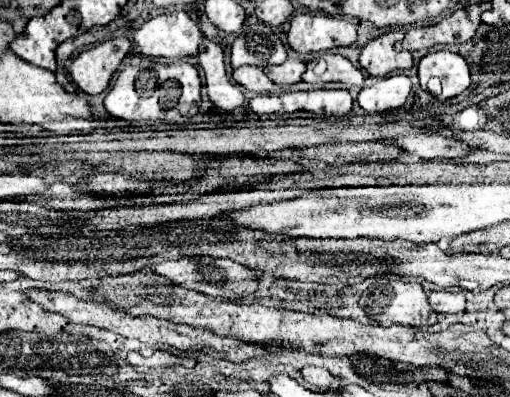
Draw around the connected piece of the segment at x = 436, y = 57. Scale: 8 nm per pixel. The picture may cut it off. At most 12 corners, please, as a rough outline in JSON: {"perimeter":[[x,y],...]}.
{"perimeter":[[434,51],[418,63],[422,89],[442,101],[470,85],[460,53]]}

